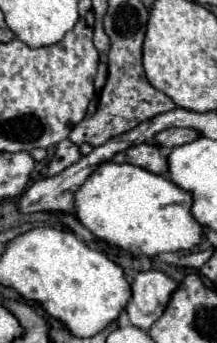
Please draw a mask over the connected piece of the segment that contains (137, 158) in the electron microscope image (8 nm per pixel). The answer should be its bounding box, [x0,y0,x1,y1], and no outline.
[125,143,167,175]

